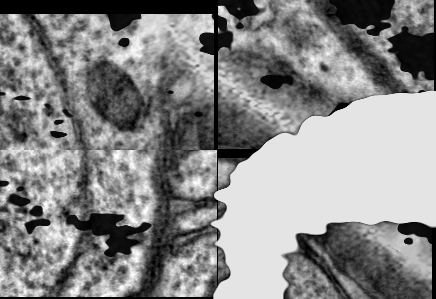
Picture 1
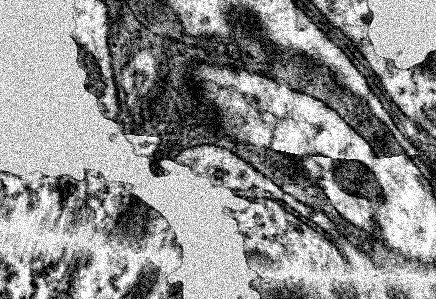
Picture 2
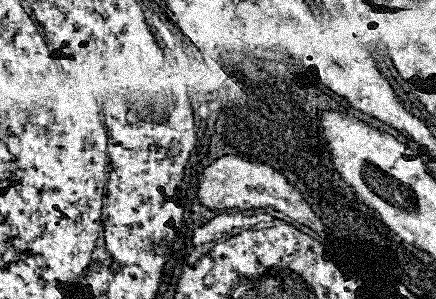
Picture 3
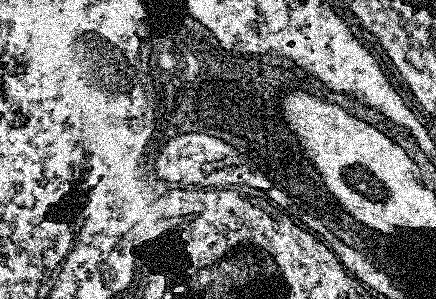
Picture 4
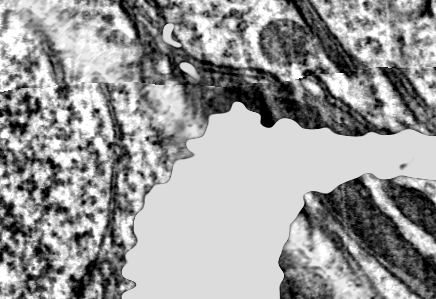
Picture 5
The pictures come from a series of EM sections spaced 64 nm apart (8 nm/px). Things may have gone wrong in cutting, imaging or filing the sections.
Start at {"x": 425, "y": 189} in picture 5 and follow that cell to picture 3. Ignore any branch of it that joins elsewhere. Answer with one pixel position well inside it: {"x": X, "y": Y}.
{"x": 384, "y": 172}

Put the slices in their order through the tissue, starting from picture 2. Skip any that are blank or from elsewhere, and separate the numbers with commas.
2, 4, 1, 3, 5

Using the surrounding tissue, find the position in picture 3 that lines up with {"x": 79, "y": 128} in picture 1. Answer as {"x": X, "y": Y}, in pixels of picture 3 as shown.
{"x": 102, "y": 120}

